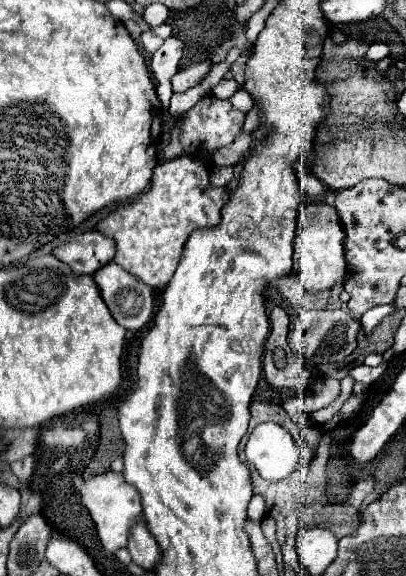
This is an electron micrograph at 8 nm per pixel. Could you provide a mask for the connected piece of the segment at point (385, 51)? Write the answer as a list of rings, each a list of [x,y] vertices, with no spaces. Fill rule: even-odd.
[[[378,42],[378,44],[372,44],[372,46],[368,48],[366,58],[368,58],[368,60],[374,60],[374,62],[380,62],[380,60],[384,60],[388,54],[390,54],[390,48],[388,48],[386,44]]]

